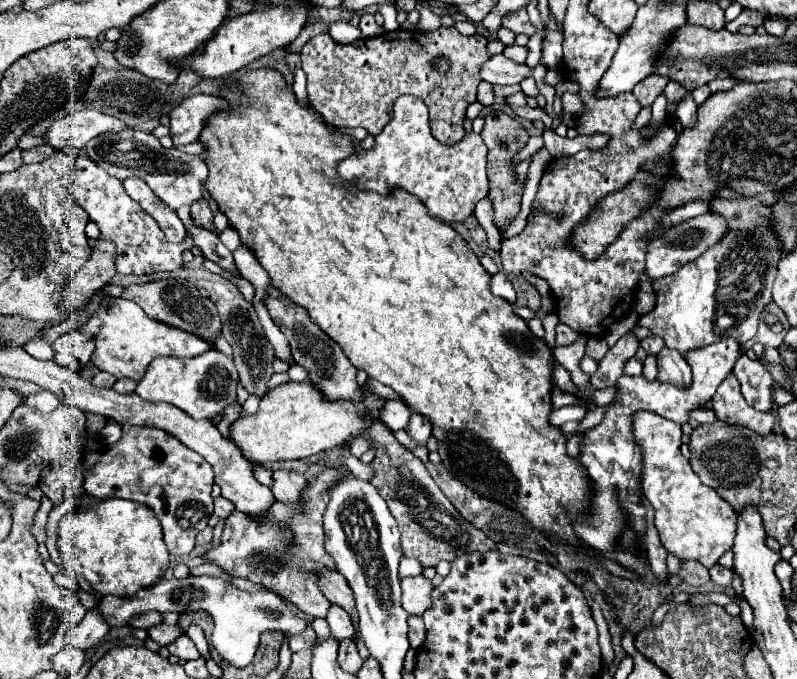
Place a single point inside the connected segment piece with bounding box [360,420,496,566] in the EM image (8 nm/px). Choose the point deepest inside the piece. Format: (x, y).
(432, 530)

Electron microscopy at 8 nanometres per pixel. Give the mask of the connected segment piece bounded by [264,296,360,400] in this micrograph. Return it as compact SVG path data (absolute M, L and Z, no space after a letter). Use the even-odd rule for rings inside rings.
M278 296L278 298L264 298L264 304L268 308L270 318L276 322L276 326L282 330L282 334L288 338L290 348L292 348L292 356L296 364L302 364L308 374L310 380L316 384L318 390L322 390L326 396L330 396L332 400L336 398L348 398L348 400L358 400L360 392L358 392L358 384L356 384L356 368L352 366L352 362L346 358L346 354L342 352L342 348L328 338L308 316L308 312L294 304L290 298L286 296Z

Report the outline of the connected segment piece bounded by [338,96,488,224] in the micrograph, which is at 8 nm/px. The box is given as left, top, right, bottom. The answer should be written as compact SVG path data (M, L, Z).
M400 96L394 102L392 120L376 136L376 148L348 156L338 164L338 172L360 190L388 194L392 188L404 188L426 204L432 216L452 224L464 222L474 212L476 202L488 194L486 152L482 136L474 132L458 144L440 144L430 134L426 104L416 96Z

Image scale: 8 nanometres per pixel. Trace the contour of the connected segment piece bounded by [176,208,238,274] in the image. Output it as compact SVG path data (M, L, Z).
M178 208L176 210L178 218L186 224L186 230L192 234L192 240L194 244L202 250L202 256L206 260L212 260L216 262L220 268L228 270L228 272L234 272L238 274L238 270L234 268L234 260L232 260L232 252L220 242L218 236L214 236L212 232L208 232L206 228L202 226L196 226L192 224L192 218L190 218L190 208Z

